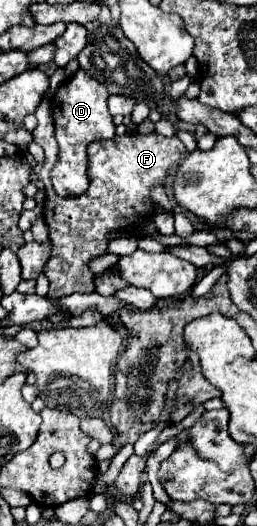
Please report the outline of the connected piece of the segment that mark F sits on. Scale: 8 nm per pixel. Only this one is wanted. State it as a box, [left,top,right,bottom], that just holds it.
[34,99,188,297]

